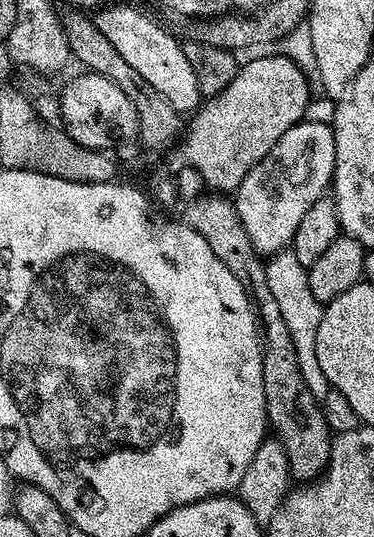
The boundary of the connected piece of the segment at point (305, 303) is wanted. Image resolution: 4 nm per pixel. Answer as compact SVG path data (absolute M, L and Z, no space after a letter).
M286 248L277 254L268 255L265 271L267 288L271 288L275 301L279 304L279 312L283 312L283 321L291 332L291 344L295 344L295 356L299 358L299 372L303 372L303 380L307 388L311 388L311 396L323 400L331 388L327 376L323 376L323 368L319 368L318 358L315 357L315 332L319 332L323 304L315 300L315 295L311 292L306 263L301 263L300 256L293 248Z

